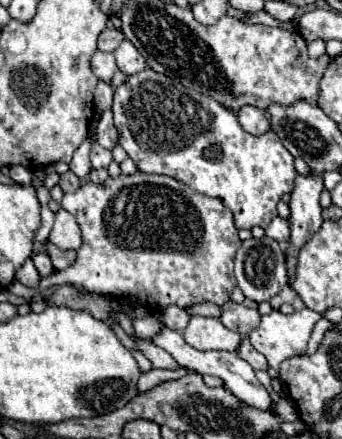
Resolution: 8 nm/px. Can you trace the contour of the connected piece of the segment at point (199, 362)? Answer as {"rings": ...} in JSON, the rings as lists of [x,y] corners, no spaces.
{"rings":[[[162,326],[156,336],[152,336],[152,342],[154,342],[156,346],[160,346],[162,350],[166,350],[180,366],[184,366],[184,368],[188,368],[188,370],[194,370],[194,372],[200,372],[200,374],[218,376],[218,378],[224,380],[226,388],[228,388],[234,396],[238,396],[240,400],[244,400],[246,404],[250,404],[250,406],[254,406],[254,408],[268,410],[268,406],[270,406],[270,396],[268,396],[268,392],[266,392],[264,386],[256,380],[254,370],[250,368],[250,364],[246,364],[242,358],[238,358],[236,352],[200,352],[200,350],[188,346],[188,344],[184,342],[184,338],[182,338],[178,332],[174,332],[174,330],[166,328],[166,326]]]}

